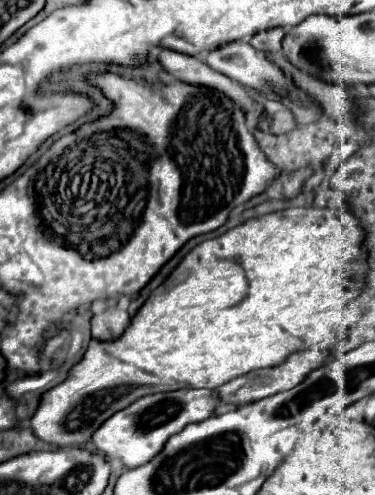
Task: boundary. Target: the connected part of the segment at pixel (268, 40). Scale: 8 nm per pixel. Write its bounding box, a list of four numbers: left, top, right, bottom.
[250,28,284,52]

